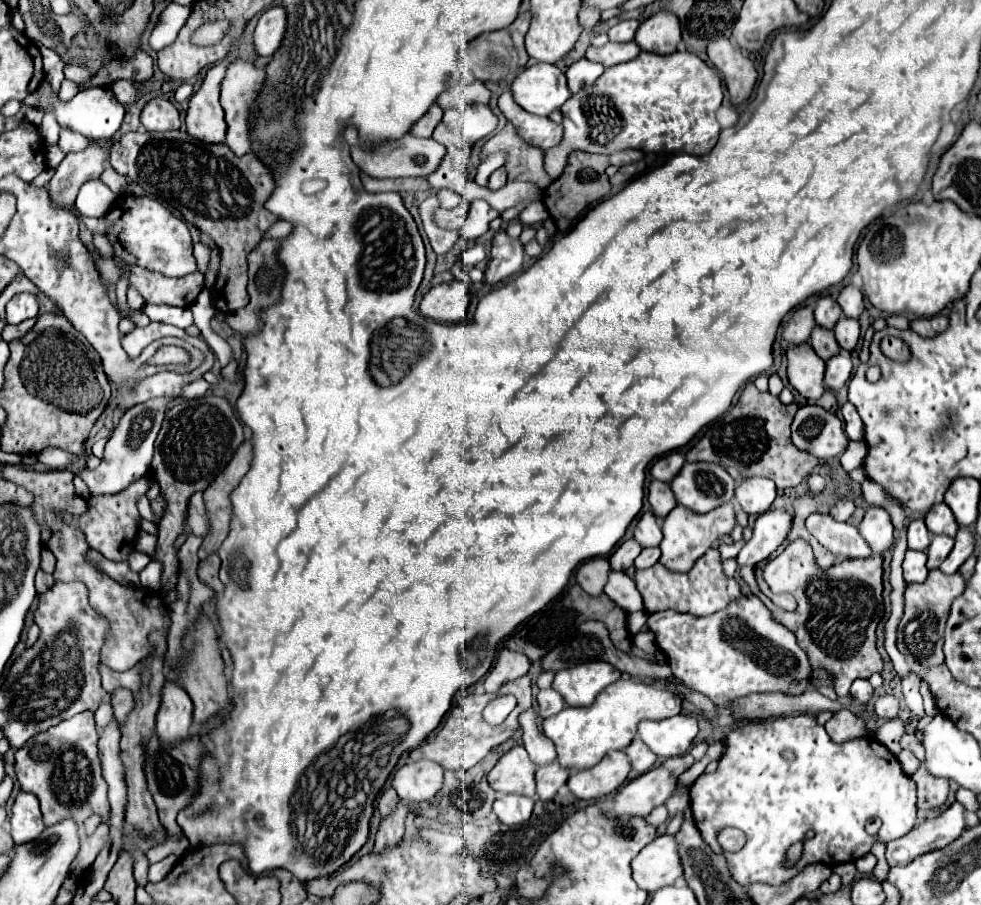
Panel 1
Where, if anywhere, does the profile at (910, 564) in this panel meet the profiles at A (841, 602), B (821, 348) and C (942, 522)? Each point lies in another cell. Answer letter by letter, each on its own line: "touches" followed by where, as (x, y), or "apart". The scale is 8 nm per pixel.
A: apart
B: apart
C: apart

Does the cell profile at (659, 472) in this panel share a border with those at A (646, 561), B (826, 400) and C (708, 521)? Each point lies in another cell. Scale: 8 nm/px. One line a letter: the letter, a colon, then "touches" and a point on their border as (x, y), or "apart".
A: apart
B: apart
C: apart

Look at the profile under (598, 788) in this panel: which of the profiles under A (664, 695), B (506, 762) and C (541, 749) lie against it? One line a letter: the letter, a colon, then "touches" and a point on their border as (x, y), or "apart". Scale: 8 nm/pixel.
A: touches (599, 761)
B: apart
C: apart

